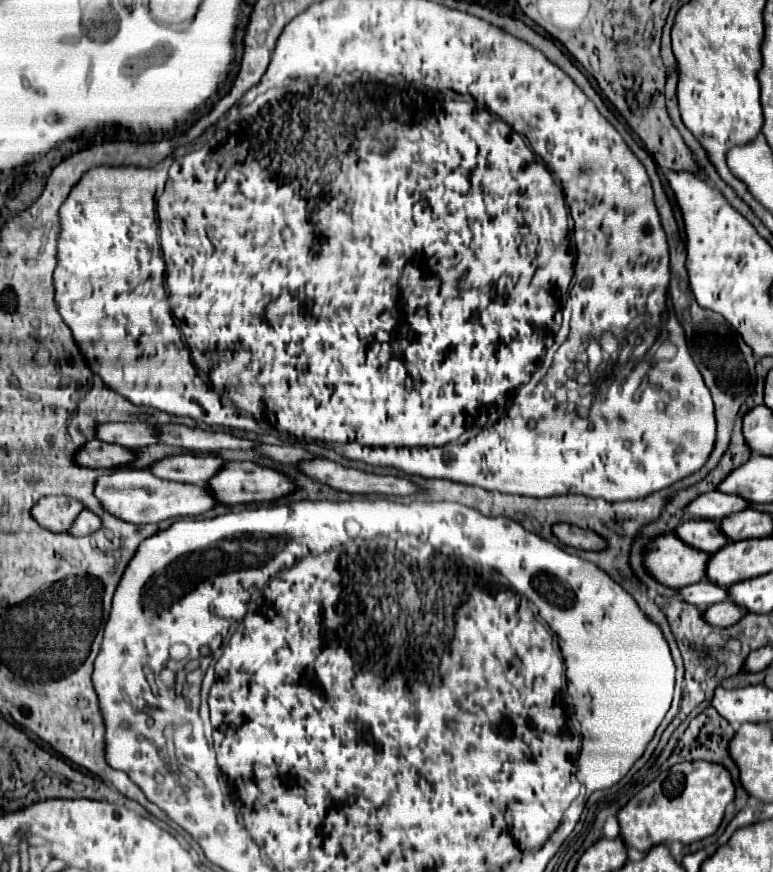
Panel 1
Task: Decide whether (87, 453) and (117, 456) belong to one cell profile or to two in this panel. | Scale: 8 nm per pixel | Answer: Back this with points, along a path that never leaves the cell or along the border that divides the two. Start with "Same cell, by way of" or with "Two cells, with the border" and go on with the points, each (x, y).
Same cell, by way of (102, 456)

